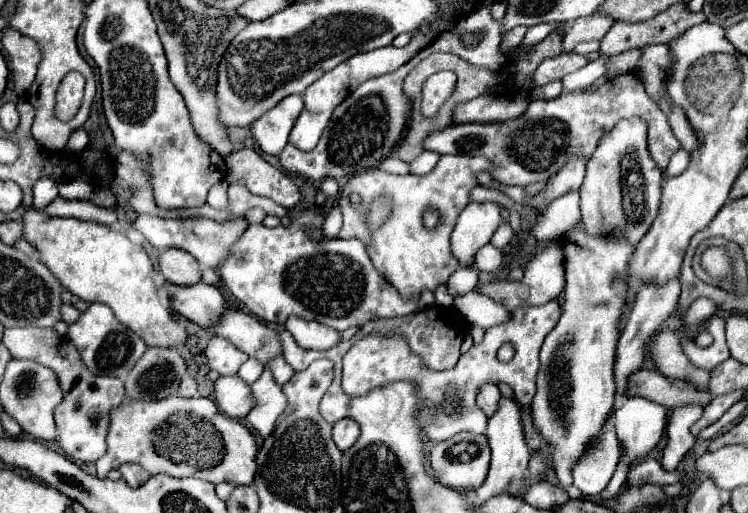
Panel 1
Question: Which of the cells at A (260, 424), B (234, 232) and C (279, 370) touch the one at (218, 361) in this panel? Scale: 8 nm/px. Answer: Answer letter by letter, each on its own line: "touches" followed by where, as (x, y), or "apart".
A: apart
B: apart
C: apart

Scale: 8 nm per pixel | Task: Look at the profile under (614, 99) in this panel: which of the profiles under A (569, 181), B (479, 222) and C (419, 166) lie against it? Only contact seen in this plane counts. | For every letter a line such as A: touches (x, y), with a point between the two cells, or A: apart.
A: touches (566, 164)
B: apart
C: touches (432, 151)

